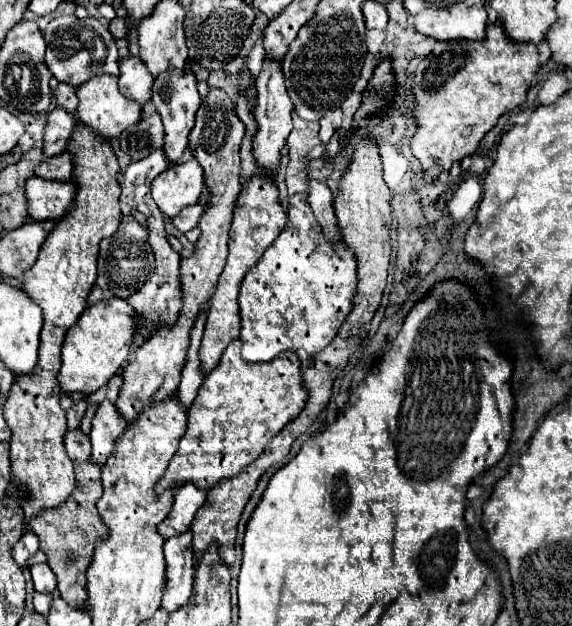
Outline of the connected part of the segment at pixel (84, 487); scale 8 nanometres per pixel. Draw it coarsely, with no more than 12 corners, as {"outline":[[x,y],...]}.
{"outline":[[81,429],[65,433],[75,489],[29,525],[69,605],[85,605],[85,571],[107,533],[95,507],[101,467]]}

